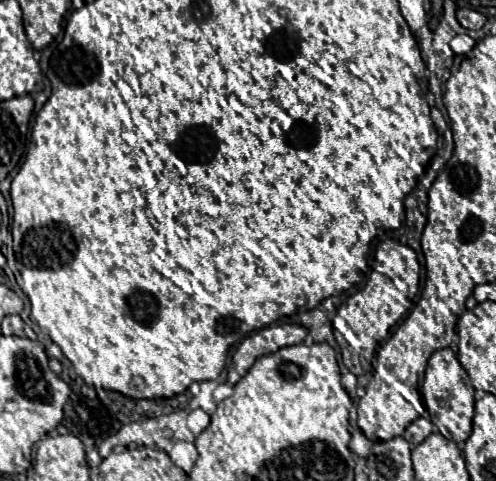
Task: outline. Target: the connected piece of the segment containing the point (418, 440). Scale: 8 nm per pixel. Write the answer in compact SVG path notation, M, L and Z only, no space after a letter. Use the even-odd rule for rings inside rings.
M418 418L418 420L414 420L414 422L406 428L404 438L406 438L408 444L414 448L414 446L422 444L432 432L434 432L434 424L432 424L430 420L426 420L426 418Z

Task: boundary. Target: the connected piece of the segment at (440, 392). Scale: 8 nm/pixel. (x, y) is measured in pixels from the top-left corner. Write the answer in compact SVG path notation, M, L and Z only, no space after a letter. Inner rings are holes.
M450 348L438 350L430 356L426 378L422 384L422 398L430 414L436 414L438 420L448 428L452 434L452 440L458 444L466 442L472 432L472 416L474 416L474 388L466 374L466 370L460 366L458 358Z

